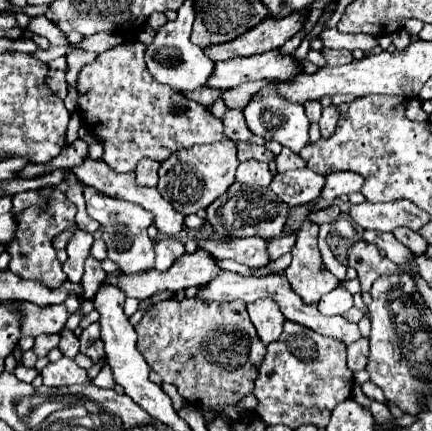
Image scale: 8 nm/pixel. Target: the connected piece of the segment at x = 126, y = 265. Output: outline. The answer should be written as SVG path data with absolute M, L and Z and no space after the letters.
M94 187L84 189L84 199L86 199L88 215L100 223L102 241L108 247L108 259L118 263L122 273L140 273L140 271L152 269L154 267L154 243L150 241L146 233L146 229L154 223L152 213L142 209L140 205L108 197L106 193Z

